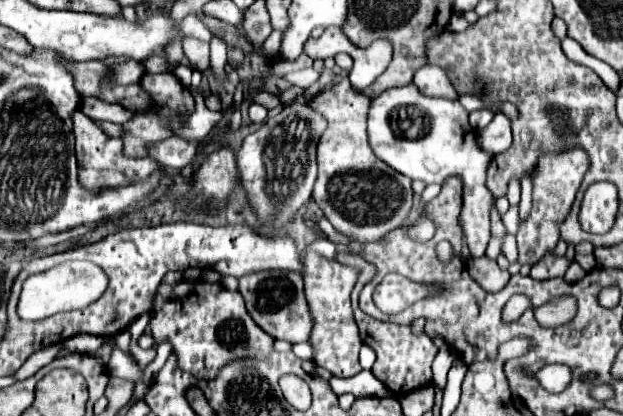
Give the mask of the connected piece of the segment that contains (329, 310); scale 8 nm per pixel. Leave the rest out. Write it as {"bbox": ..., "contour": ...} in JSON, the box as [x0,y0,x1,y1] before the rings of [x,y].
{"bbox":[304,249,362,377],"contour":[[[308,249],[304,253],[304,285],[306,285],[306,299],[310,305],[310,313],[314,315],[314,329],[310,343],[316,349],[314,361],[332,371],[334,377],[352,377],[362,371],[358,363],[358,351],[362,347],[362,339],[358,335],[358,327],[350,307],[350,293],[354,283],[358,281],[358,269],[350,265],[342,265],[338,261],[330,261],[324,255]]]}

